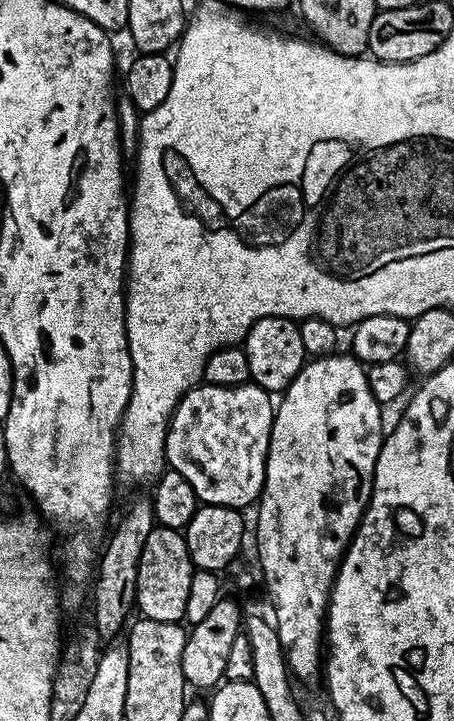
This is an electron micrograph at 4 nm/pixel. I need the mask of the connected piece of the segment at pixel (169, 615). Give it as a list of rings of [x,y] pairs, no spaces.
[[[155,527],[142,546],[142,558],[138,562],[138,590],[135,607],[139,615],[154,622],[178,624],[184,620],[186,601],[190,594],[190,578],[193,574],[190,550],[184,541],[183,531],[175,528]]]

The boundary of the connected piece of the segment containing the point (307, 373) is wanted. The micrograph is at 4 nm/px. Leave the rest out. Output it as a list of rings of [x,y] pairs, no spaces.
[[[333,354],[331,356],[317,356],[309,359],[304,369],[297,374],[290,382],[290,386],[284,389],[274,408],[272,418],[272,433],[270,434],[270,446],[266,458],[266,474],[264,475],[264,488],[260,492],[258,501],[258,528],[257,546],[261,574],[263,576],[263,587],[268,587],[268,596],[272,599],[272,612],[274,625],[278,638],[281,640],[281,650],[284,652],[285,662],[288,665],[291,675],[298,681],[312,680],[322,672],[322,645],[326,640],[326,617],[328,614],[328,596],[332,592],[332,583],[336,581],[336,571],[340,569],[340,561],[344,558],[344,552],[352,536],[356,533],[356,527],[360,525],[360,519],[364,517],[364,511],[368,509],[368,503],[372,497],[372,485],[375,484],[374,470],[378,462],[380,448],[384,444],[386,427],[384,420],[380,417],[382,405],[375,400],[370,390],[370,382],[365,365],[361,364],[351,354]]]

